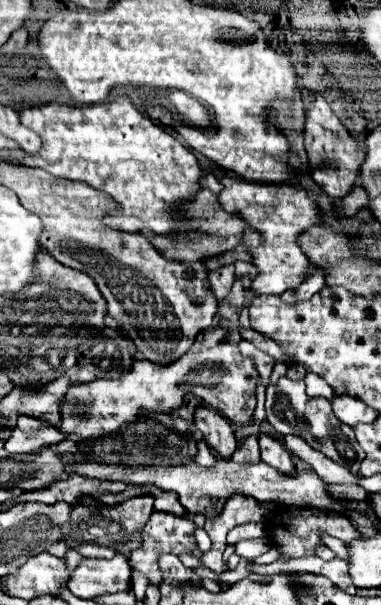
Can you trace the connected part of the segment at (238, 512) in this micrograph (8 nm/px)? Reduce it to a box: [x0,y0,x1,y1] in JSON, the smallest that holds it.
[202,494,276,572]

